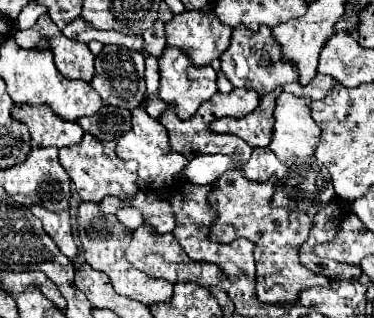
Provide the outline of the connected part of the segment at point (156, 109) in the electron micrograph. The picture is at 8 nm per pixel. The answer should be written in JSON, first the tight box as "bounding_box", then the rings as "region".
{"bounding_box":[143,95,167,119],"region":[[[145,95],[143,103],[145,103],[147,113],[149,113],[151,117],[155,117],[155,119],[159,119],[159,115],[163,113],[163,109],[167,107],[167,105],[161,101],[161,97],[159,97],[159,95]]]}

